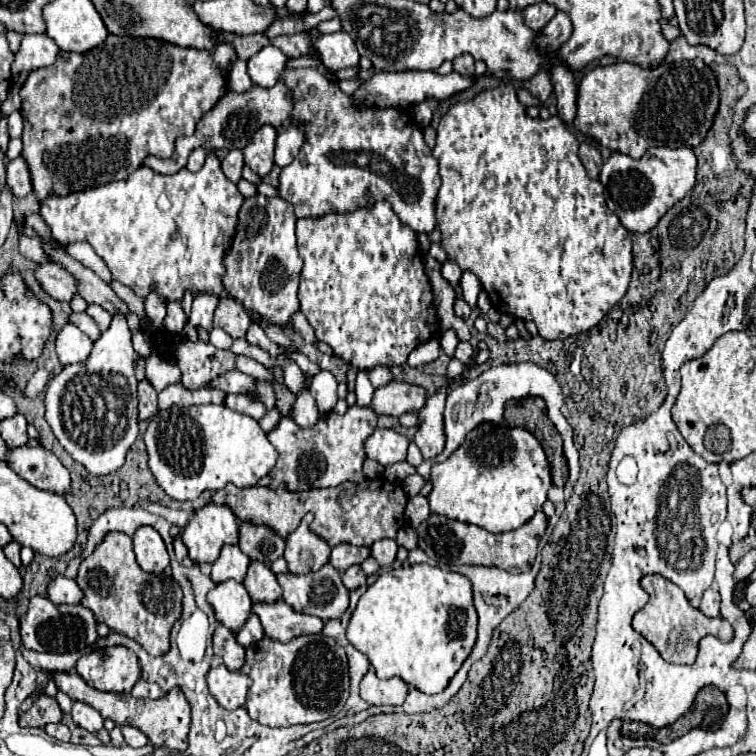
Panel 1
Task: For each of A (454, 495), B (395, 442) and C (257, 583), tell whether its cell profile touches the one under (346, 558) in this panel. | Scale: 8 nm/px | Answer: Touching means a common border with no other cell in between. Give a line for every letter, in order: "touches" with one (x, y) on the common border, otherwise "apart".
A: apart
B: apart
C: apart

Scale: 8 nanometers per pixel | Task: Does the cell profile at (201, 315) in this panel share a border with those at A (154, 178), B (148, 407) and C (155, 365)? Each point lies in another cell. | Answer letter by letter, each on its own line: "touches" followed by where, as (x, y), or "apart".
A: touches (207, 293)
B: apart
C: apart

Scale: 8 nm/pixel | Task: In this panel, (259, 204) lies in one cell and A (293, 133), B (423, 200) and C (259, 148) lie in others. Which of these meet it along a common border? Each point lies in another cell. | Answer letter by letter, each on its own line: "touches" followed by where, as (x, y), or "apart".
A: apart
B: touches (290, 203)
C: apart

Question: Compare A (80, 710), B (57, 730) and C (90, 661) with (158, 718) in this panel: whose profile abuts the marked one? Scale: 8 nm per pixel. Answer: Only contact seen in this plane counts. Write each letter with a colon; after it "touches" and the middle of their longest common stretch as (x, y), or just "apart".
A: touches (91, 706)
B: apart
C: touches (96, 688)

